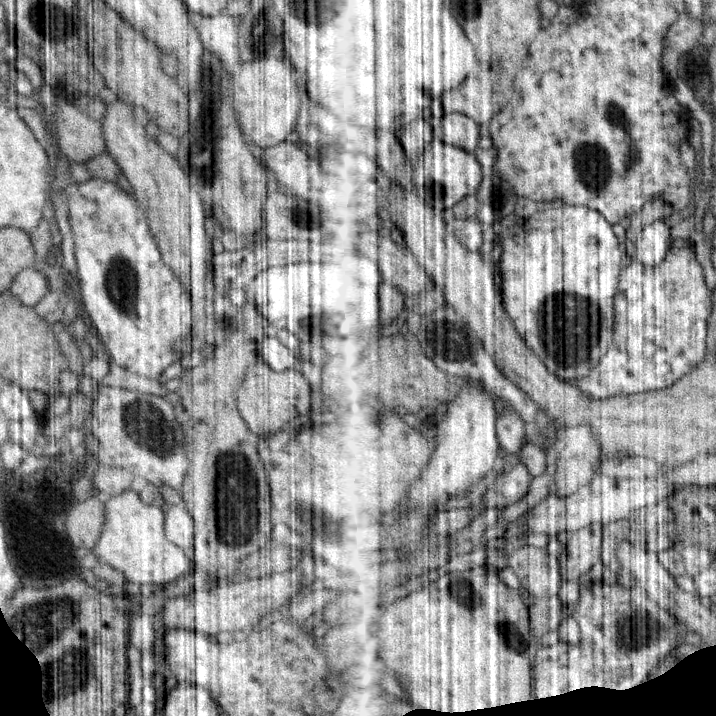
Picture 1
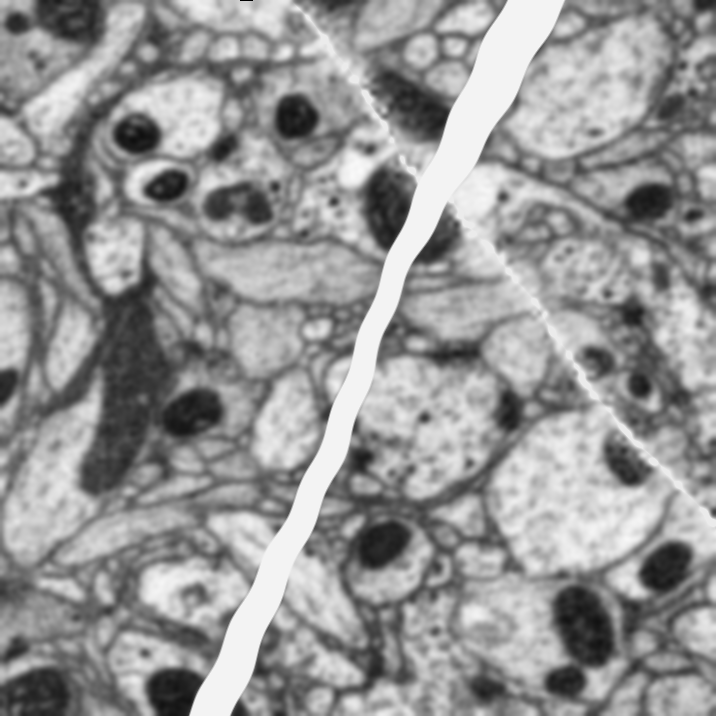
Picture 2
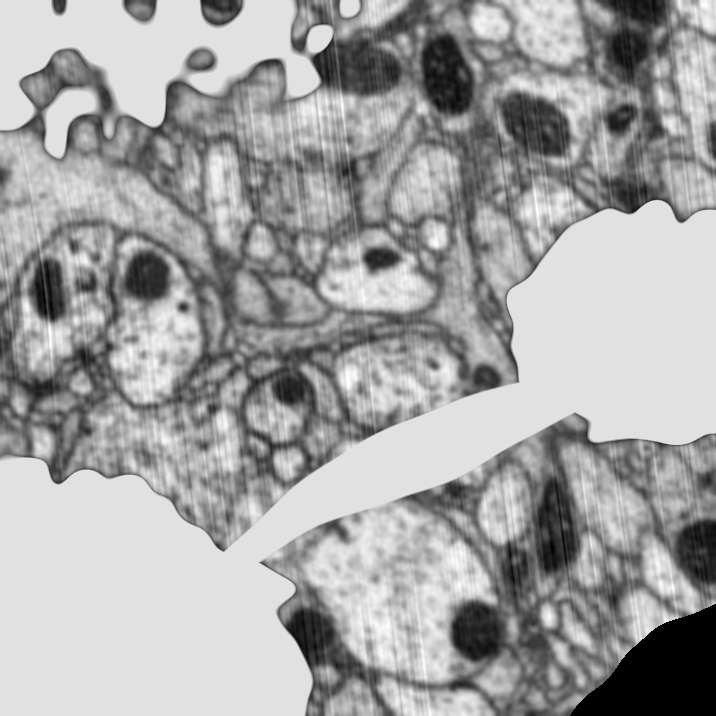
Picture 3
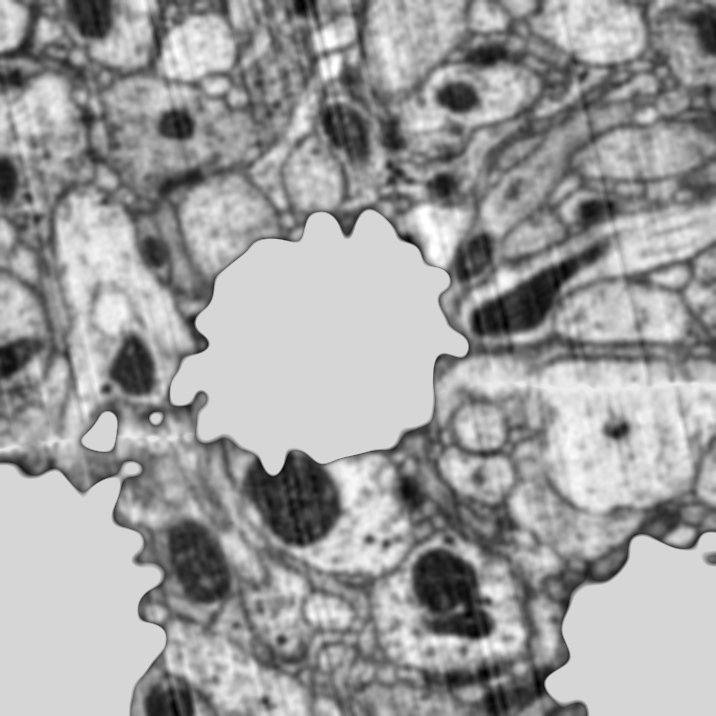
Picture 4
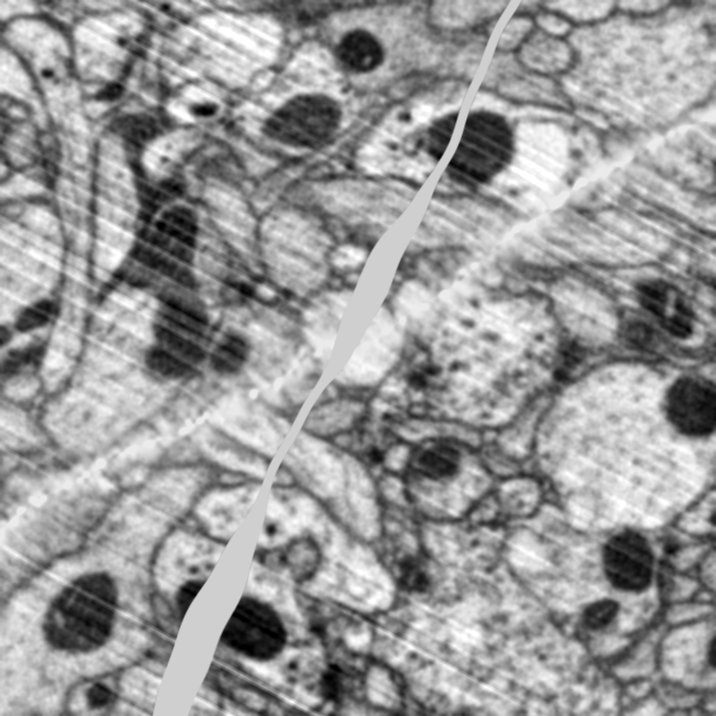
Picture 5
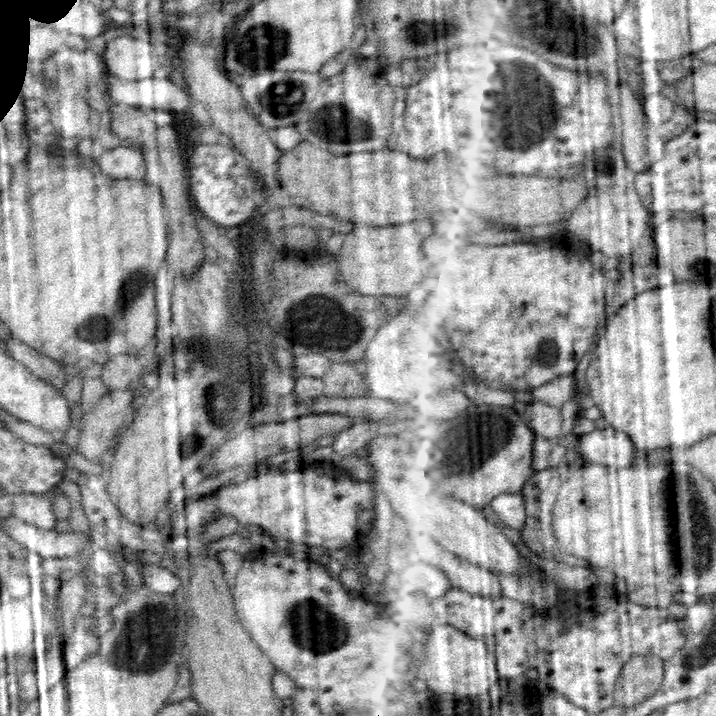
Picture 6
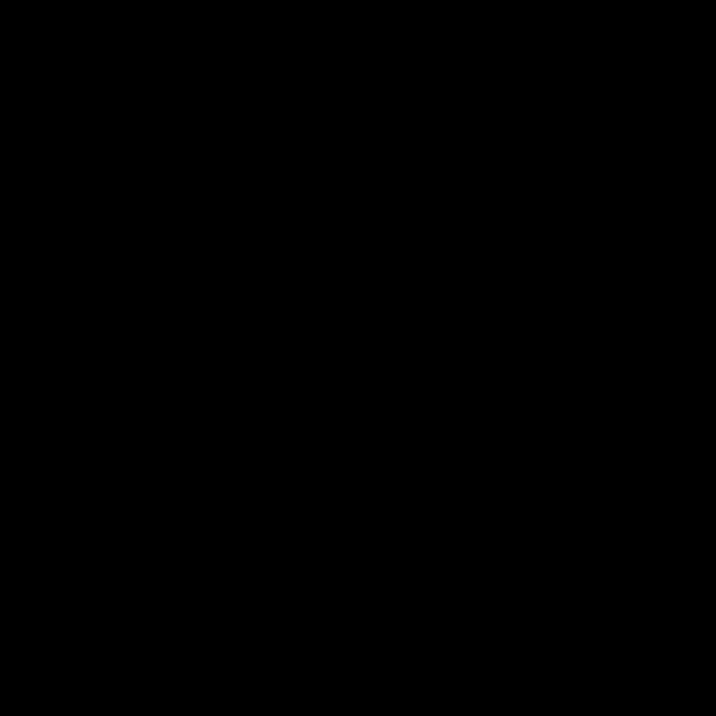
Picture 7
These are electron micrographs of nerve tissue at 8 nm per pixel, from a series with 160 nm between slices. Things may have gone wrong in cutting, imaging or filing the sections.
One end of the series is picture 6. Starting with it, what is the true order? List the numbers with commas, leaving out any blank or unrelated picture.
6, 2, 5, 3, 1, 4

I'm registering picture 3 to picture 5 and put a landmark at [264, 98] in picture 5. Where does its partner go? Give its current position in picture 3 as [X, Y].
[531, 78]

